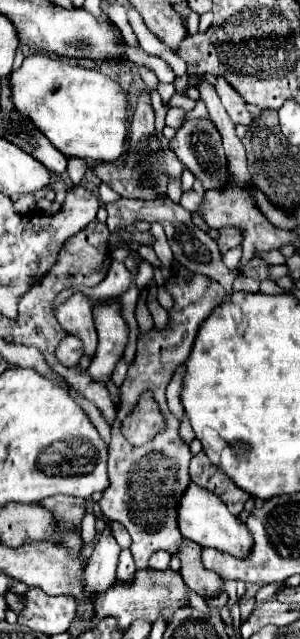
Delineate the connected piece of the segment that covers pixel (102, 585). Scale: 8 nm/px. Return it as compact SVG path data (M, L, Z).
M105 526L105 530L99 534L91 560L89 560L89 568L85 574L85 586L87 586L87 594L97 594L107 590L113 582L115 582L115 570L117 570L117 558L119 558L119 544L113 538L109 526Z

